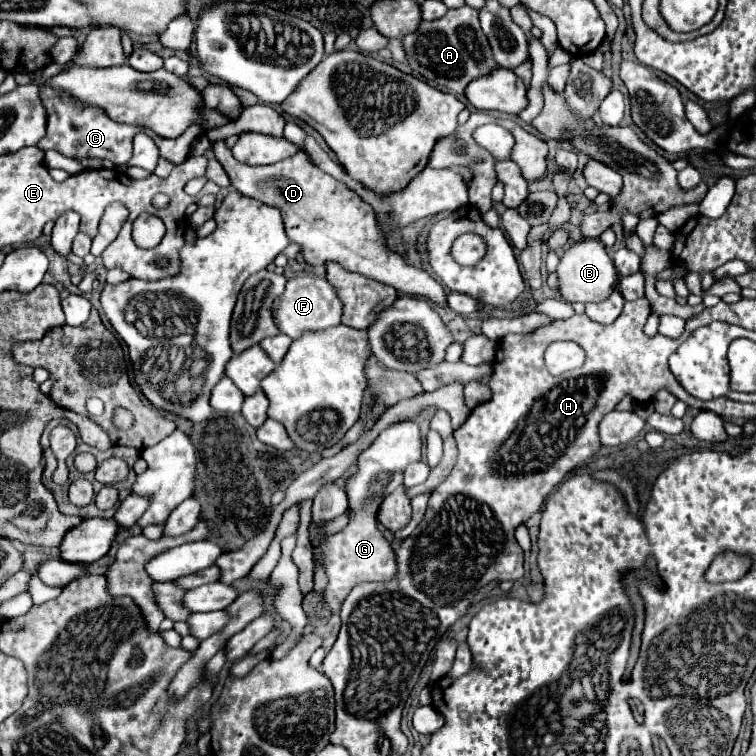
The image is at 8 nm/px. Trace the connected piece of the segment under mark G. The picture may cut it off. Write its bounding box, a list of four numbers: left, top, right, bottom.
[314,421,422,617]

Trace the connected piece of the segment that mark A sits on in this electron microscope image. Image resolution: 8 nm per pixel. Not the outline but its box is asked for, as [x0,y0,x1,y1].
[402,5,496,95]

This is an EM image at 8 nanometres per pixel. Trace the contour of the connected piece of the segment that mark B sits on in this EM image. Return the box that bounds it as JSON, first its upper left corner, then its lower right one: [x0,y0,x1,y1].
[556,239,618,303]

